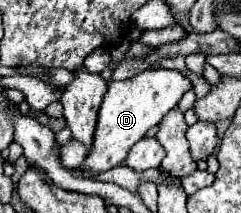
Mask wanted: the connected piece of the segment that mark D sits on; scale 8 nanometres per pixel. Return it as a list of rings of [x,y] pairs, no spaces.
[[[150,68],[146,72],[140,72],[138,76],[124,80],[124,82],[110,82],[108,92],[104,96],[104,102],[98,110],[96,130],[94,130],[94,142],[88,150],[86,162],[78,166],[76,170],[84,174],[102,174],[106,170],[112,170],[120,166],[130,148],[150,130],[154,128],[164,114],[168,114],[182,98],[186,90],[190,90],[192,84],[188,78],[184,78],[176,70],[162,70],[162,68]]]

